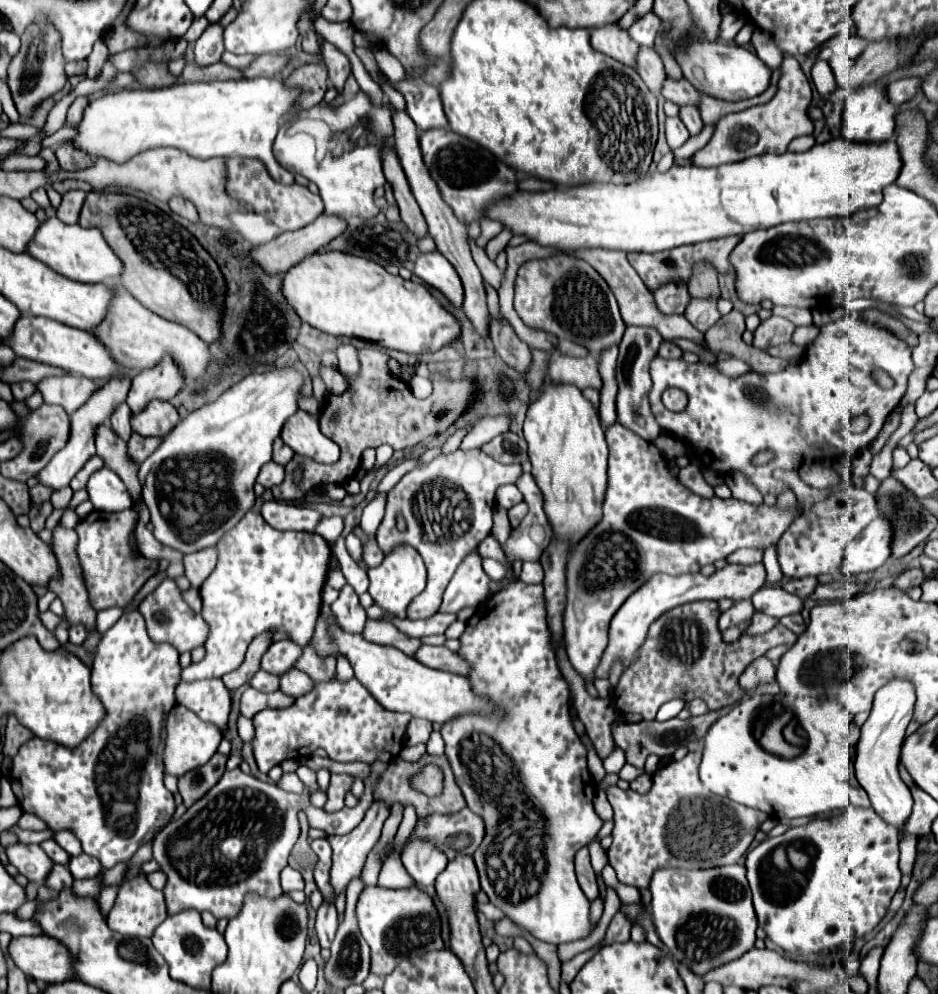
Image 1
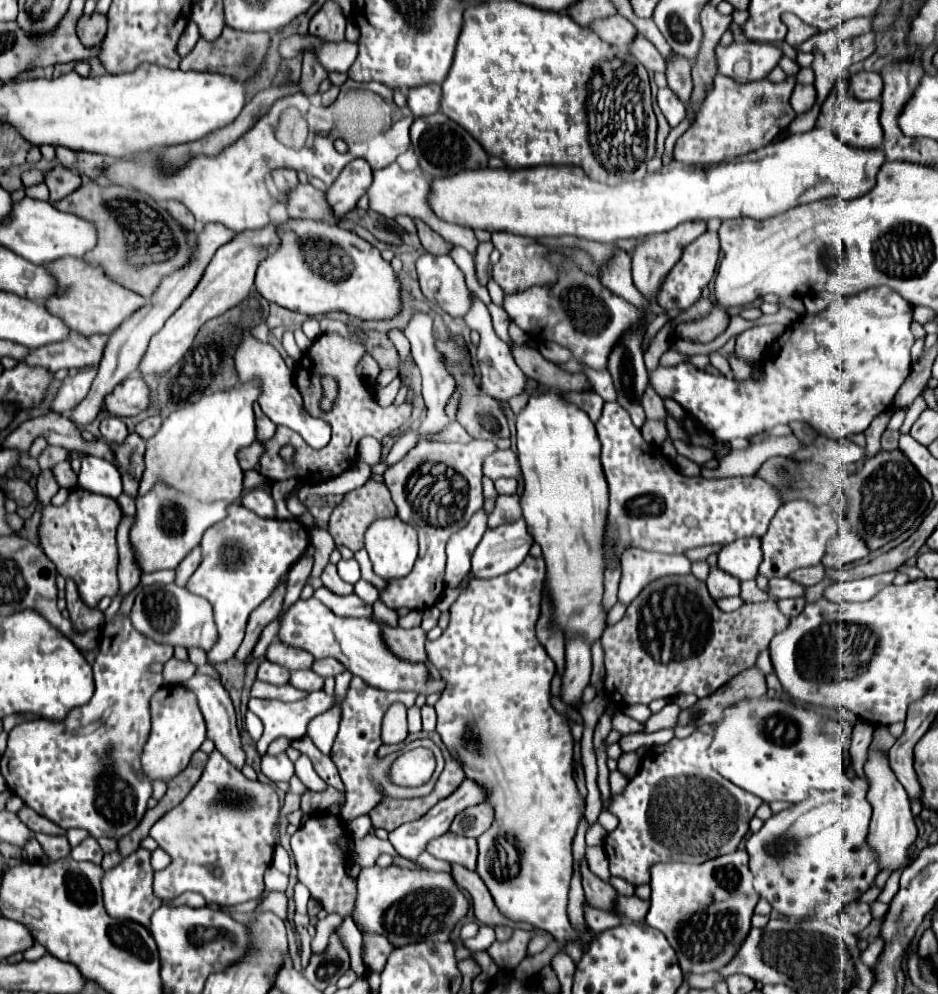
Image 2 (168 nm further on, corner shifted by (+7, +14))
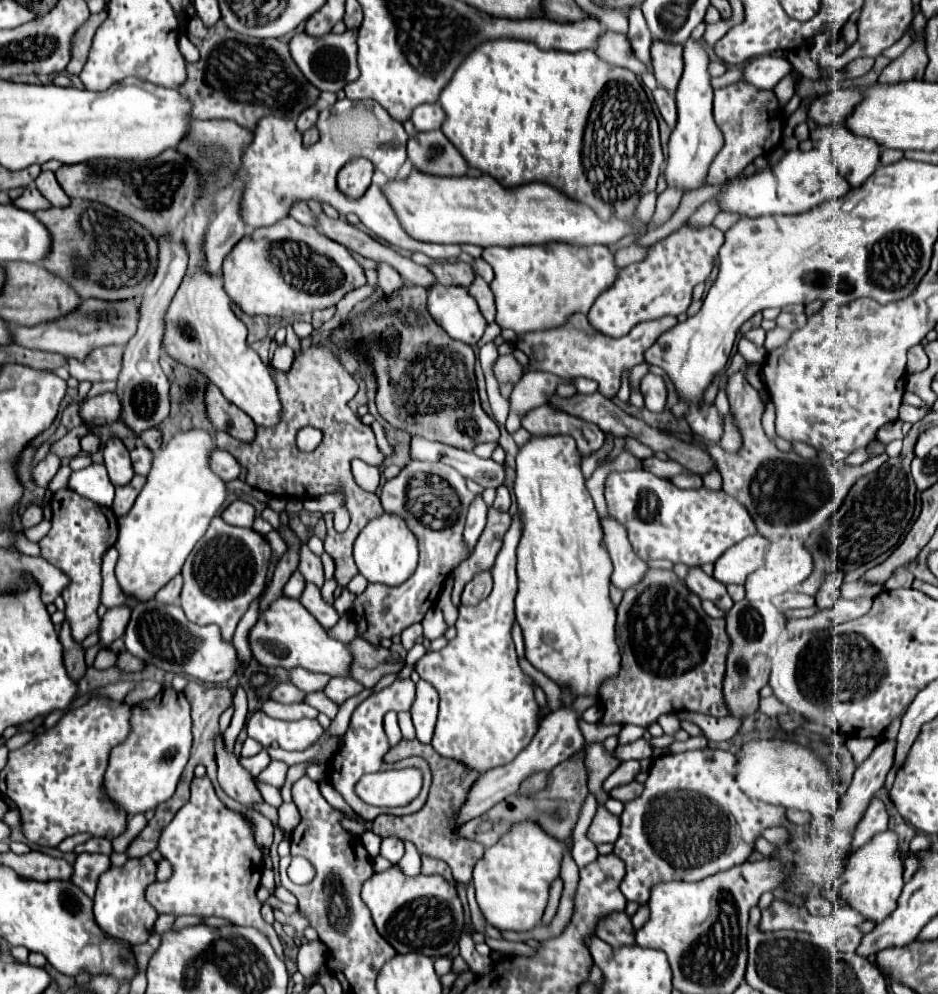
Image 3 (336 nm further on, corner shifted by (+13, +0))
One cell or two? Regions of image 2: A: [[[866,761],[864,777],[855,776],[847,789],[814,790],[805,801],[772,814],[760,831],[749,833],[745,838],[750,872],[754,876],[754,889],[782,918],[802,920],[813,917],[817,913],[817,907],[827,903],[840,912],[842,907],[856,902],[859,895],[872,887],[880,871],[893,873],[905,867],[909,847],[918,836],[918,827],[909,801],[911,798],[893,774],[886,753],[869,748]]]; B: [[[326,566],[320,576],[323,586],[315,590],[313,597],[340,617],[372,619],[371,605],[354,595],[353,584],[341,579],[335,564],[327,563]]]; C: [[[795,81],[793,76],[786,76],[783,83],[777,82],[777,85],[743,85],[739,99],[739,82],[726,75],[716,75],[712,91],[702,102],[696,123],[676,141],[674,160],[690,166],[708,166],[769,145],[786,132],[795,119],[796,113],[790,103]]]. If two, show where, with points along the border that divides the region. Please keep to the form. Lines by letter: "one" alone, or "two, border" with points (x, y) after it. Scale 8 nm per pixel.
A: two, border (864, 777), (868, 782), (867, 799), (871, 807), (865, 840), (875, 853), (880, 870)
B: two, border (323, 586), (337, 594), (352, 593)
C: one

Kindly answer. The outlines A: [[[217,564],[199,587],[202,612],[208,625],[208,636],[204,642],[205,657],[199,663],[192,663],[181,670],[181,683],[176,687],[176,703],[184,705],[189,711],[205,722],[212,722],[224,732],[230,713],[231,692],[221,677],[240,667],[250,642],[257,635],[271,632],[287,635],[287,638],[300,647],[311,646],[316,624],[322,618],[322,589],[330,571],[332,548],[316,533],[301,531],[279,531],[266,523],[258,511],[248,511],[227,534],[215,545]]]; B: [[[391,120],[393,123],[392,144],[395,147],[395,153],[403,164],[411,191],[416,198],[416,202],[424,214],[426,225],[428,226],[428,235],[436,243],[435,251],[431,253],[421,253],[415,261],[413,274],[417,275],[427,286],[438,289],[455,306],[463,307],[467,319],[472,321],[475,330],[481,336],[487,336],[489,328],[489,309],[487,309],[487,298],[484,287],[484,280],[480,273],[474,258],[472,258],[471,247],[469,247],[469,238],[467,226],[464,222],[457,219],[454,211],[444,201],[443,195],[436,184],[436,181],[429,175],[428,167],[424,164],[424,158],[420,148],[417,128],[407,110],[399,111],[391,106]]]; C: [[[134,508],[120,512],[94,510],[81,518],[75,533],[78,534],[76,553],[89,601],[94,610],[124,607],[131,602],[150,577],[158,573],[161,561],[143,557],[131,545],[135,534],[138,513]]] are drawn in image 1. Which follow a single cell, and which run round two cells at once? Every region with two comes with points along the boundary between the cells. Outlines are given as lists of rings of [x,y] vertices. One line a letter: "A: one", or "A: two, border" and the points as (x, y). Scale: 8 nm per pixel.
A: two, border (220, 678), (200, 679), (181, 681)
B: two, border (437, 249), (452, 265), (461, 281), (463, 290), (461, 306)
C: one

